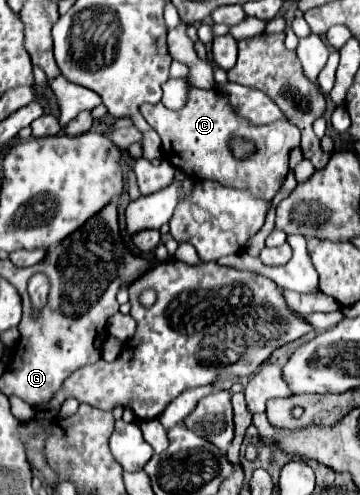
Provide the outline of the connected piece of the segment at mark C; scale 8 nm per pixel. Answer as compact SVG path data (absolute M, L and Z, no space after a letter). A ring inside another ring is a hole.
M188 90L188 102L180 110L170 110L162 102L140 106L140 114L162 138L164 158L178 170L182 170L192 180L214 180L222 186L250 186L252 194L272 200L274 194L286 180L288 174L288 154L300 146L300 130L284 120L272 126L248 126L232 114L232 106L218 90ZM244 138L256 146L256 154L246 158L236 158L232 154L232 140Z

